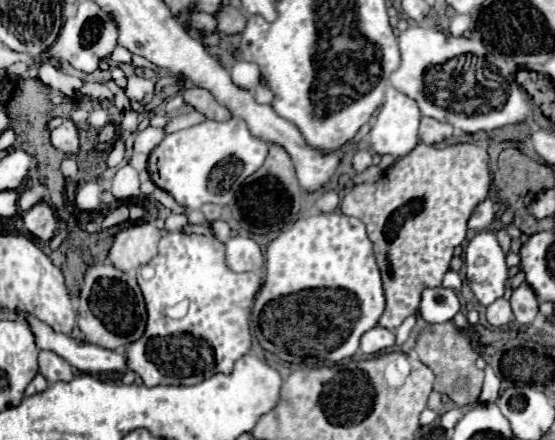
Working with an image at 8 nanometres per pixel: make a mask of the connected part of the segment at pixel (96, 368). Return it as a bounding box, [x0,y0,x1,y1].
[24,314,126,374]

